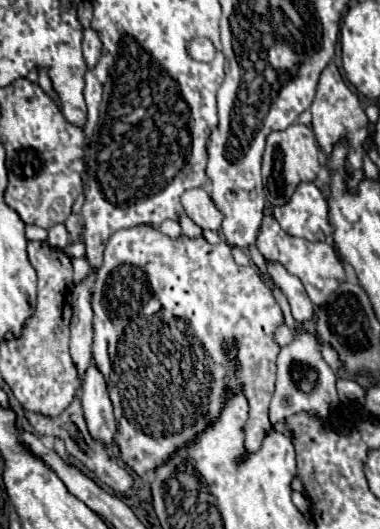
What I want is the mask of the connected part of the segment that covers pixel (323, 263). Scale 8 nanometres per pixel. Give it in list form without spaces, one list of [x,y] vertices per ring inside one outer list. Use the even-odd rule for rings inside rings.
[[[265,216],[263,218],[261,234],[257,238],[257,248],[267,260],[281,262],[291,274],[295,274],[303,282],[311,302],[317,304],[317,306],[321,306],[327,300],[327,296],[333,290],[337,290],[339,284],[345,280],[343,264],[337,258],[337,254],[335,254],[331,244],[327,244],[327,242],[309,242],[309,240],[303,240],[303,238],[293,238],[293,236],[289,236],[289,234],[285,234],[281,230],[279,222],[273,216]]]

